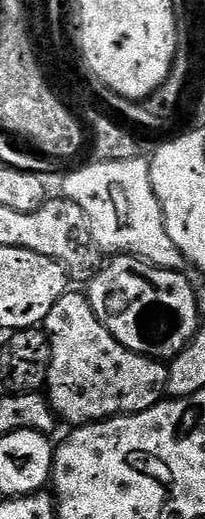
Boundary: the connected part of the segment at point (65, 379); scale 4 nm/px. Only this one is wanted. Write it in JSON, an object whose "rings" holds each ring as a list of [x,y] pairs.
{"rings":[[[66,292],[55,302],[55,308],[47,312],[43,329],[49,338],[51,364],[43,387],[49,403],[62,423],[70,422],[70,427],[88,426],[91,422],[101,422],[104,418],[117,418],[120,414],[138,414],[150,410],[166,397],[169,388],[169,371],[164,361],[148,358],[146,354],[131,352],[101,323],[99,316],[91,308],[84,293]]]}

